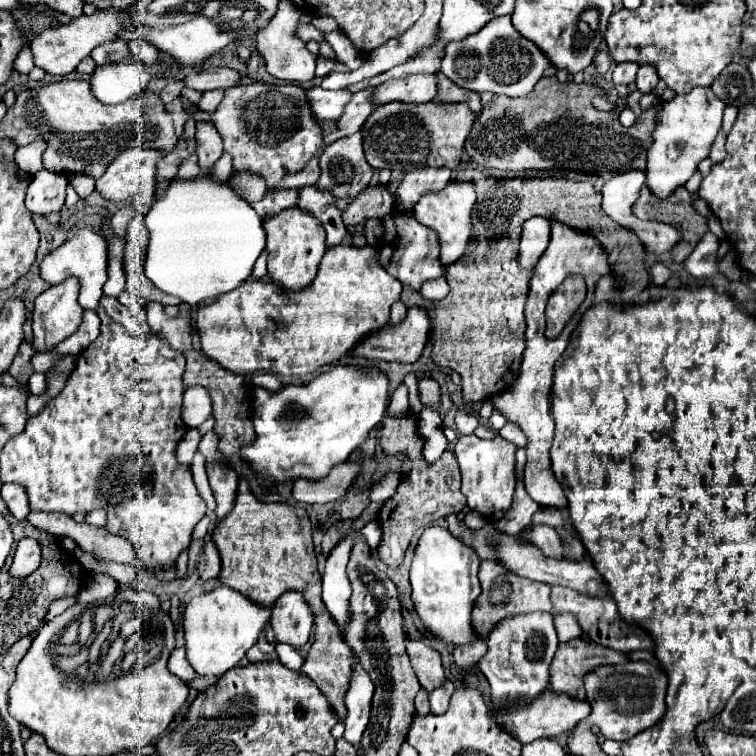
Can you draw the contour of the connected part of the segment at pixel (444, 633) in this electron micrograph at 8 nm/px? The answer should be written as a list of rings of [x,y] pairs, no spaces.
[[[430,526],[420,536],[410,568],[412,604],[424,626],[446,644],[458,646],[480,640],[472,626],[472,610],[476,606],[476,598],[480,596],[478,566],[480,558],[476,550],[454,538],[446,528]]]

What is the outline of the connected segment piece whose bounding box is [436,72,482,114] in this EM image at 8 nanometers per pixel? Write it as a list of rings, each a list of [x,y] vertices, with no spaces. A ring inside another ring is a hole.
[[[438,72],[438,94],[436,94],[436,100],[440,100],[440,102],[466,102],[470,106],[470,110],[474,110],[476,114],[480,114],[480,110],[482,110],[480,94],[456,86],[454,82],[450,82],[440,72]]]

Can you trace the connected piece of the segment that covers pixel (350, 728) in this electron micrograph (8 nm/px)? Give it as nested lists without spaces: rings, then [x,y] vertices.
[[[356,662],[354,666],[354,674],[352,674],[352,682],[350,682],[350,690],[346,694],[346,708],[348,708],[348,716],[346,716],[346,732],[344,738],[350,744],[358,744],[368,718],[370,718],[370,700],[374,694],[374,684],[370,680],[370,676],[364,672],[364,668]]]

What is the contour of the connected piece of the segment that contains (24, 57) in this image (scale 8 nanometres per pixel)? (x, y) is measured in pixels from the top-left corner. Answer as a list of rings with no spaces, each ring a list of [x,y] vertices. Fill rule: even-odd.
[[[30,48],[22,50],[14,62],[14,70],[18,70],[20,74],[30,74],[30,70],[34,68],[34,62],[32,62],[32,52]]]

